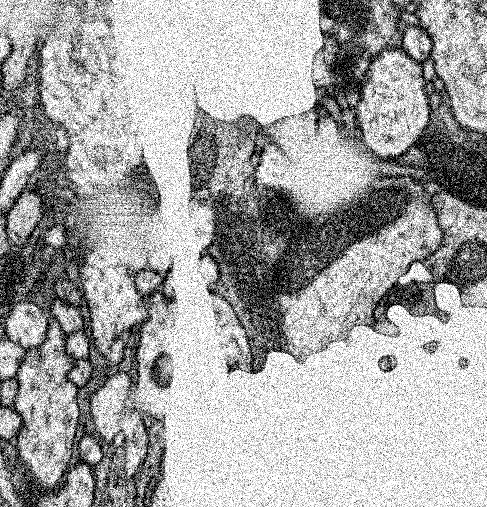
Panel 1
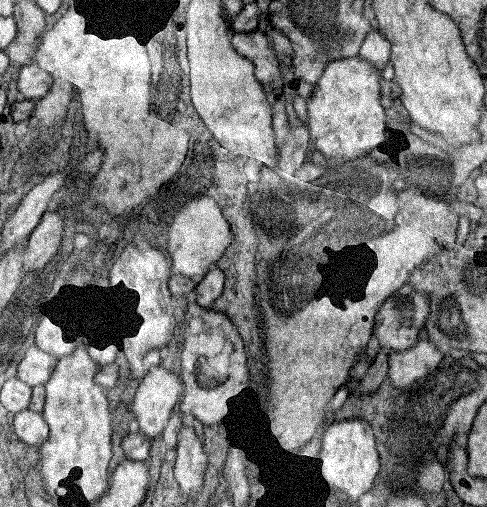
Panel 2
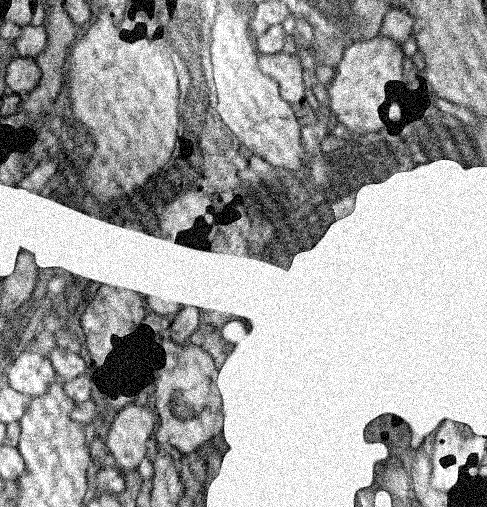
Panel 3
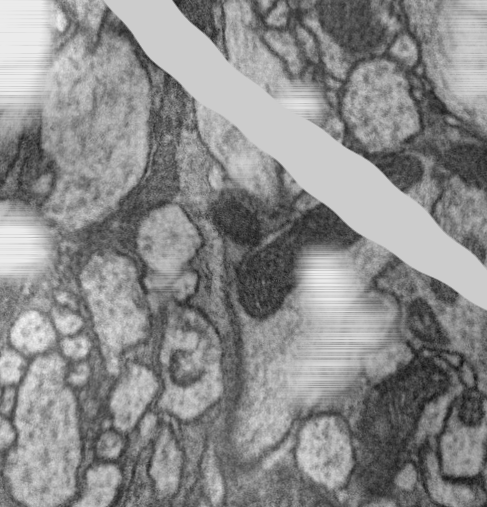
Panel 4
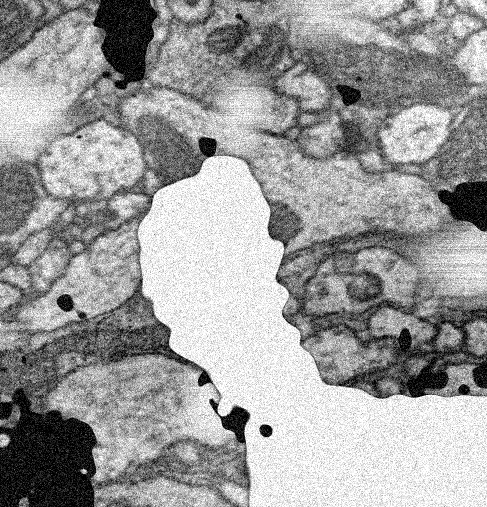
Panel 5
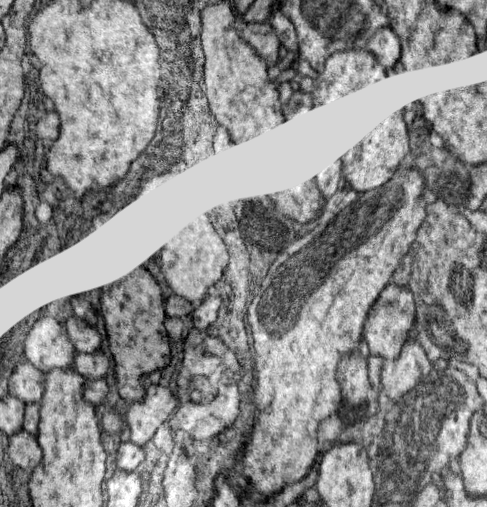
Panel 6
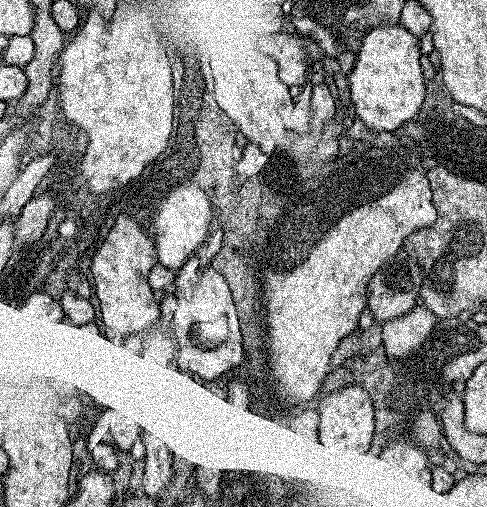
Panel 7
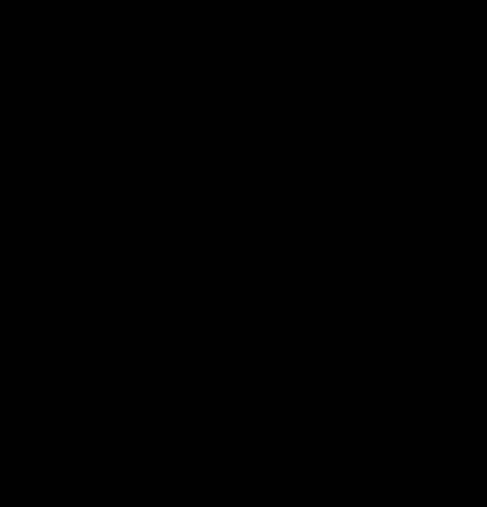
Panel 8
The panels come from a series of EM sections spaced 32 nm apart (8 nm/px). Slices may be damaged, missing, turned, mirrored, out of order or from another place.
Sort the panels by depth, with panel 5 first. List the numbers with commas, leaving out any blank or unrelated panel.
5, 6, 4, 2, 3, 7, 1

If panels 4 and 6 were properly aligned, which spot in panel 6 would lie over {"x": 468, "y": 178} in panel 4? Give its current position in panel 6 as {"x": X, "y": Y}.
{"x": 450, "y": 204}

